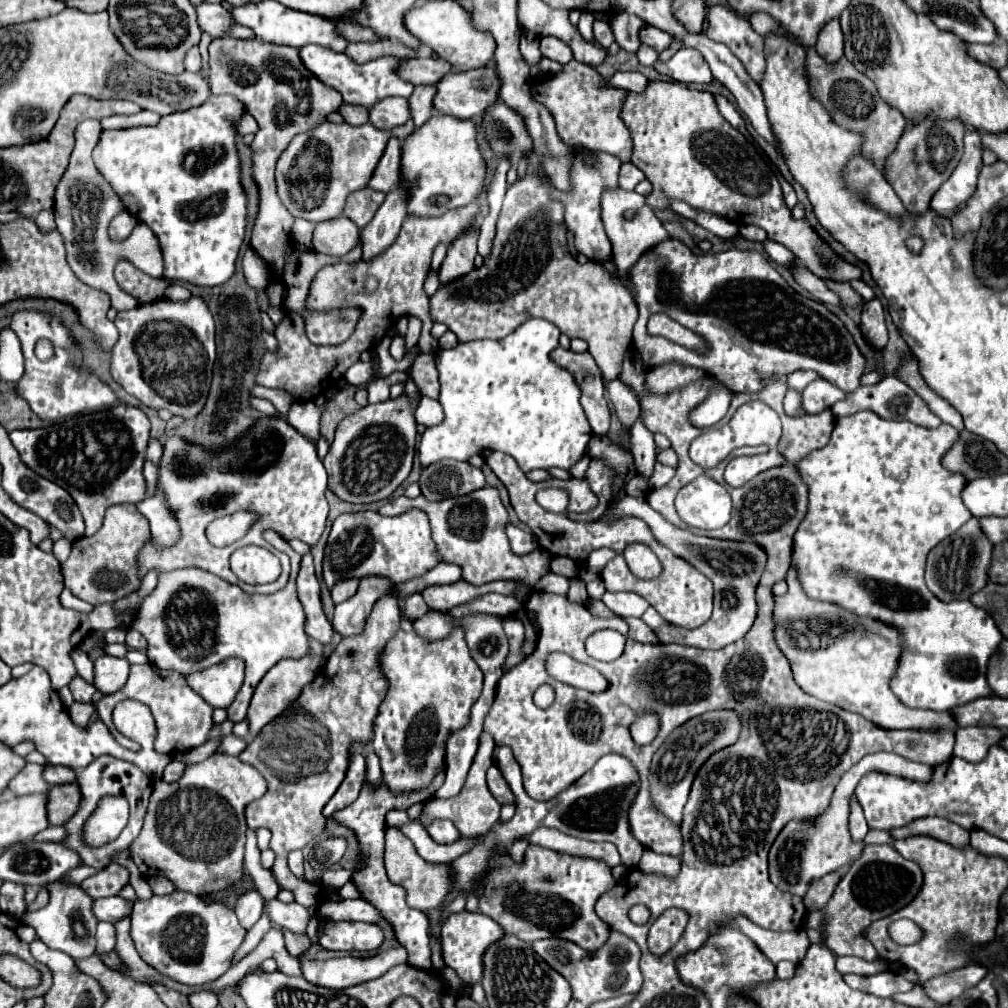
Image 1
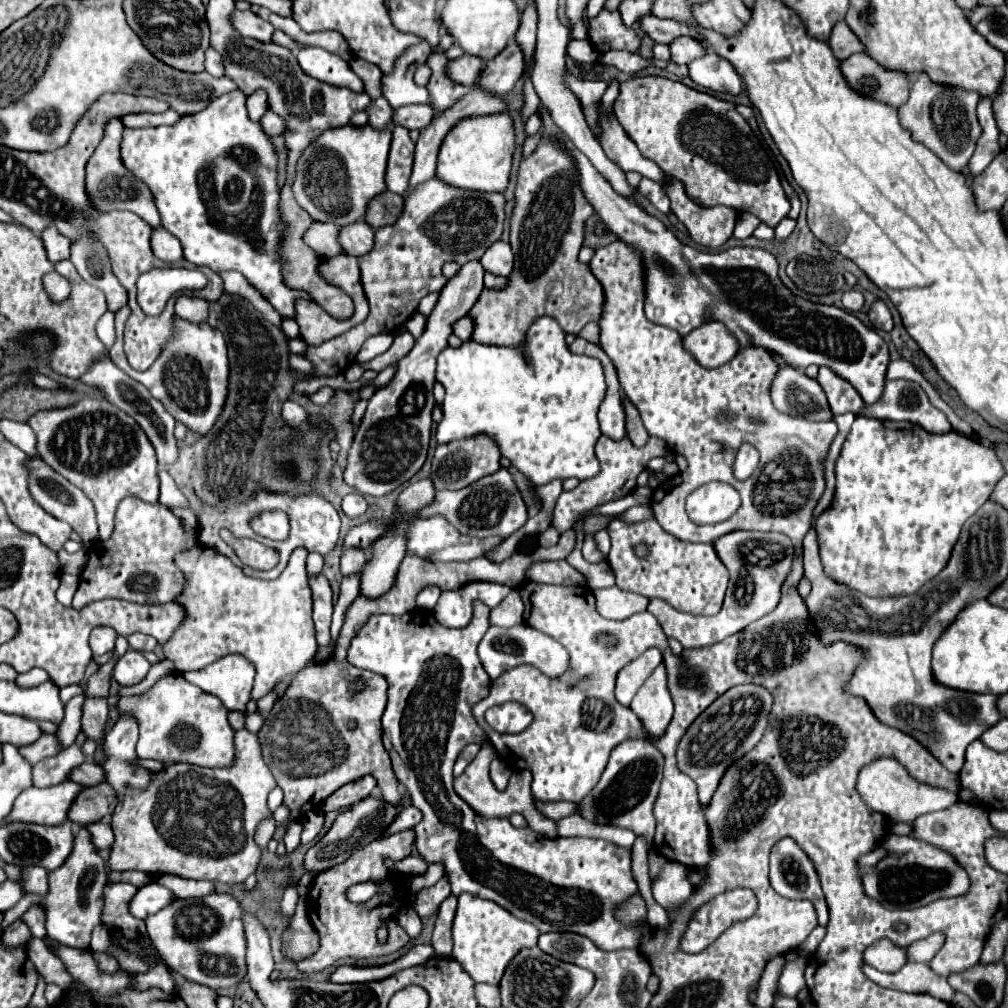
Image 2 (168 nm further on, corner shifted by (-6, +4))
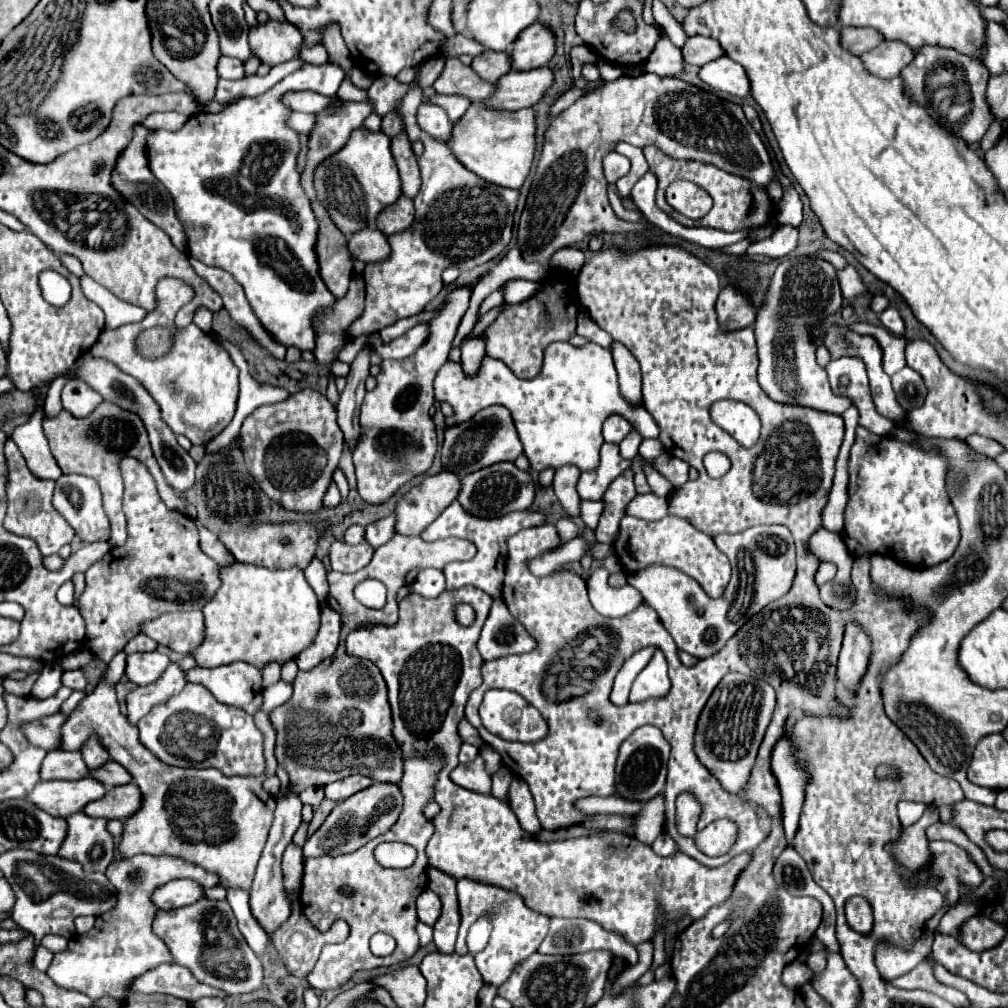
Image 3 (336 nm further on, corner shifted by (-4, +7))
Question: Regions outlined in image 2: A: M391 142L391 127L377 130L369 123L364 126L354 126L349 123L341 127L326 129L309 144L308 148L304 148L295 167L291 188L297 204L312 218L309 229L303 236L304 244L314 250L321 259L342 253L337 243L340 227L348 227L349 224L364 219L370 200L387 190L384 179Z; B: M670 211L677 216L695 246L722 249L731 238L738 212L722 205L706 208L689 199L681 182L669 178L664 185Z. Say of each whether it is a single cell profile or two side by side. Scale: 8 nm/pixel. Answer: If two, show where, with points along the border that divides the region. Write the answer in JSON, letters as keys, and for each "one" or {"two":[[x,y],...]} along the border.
{"A":{"two":[[312,221],[331,222],[339,227]]},"B":"one"}

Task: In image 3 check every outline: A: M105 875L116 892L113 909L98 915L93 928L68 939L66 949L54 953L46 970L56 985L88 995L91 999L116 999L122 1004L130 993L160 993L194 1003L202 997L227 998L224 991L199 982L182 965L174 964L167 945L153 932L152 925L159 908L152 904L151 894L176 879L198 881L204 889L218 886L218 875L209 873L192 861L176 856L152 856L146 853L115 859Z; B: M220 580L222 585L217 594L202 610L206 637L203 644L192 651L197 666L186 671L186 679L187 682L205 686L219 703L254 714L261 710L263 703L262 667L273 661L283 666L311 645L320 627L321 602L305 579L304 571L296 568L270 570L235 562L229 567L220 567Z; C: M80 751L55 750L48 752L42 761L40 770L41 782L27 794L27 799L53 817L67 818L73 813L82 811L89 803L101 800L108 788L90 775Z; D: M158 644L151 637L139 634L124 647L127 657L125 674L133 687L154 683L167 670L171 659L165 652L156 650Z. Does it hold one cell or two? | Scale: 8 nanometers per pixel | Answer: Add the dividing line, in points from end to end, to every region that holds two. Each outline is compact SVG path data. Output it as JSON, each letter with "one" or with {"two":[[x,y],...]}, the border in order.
{"A":{"two":[[173,964],[162,963],[140,974],[131,982],[130,992]]},"B":{"two":[[197,666],[212,667],[228,661],[245,660],[261,668]]},"C":{"two":[[88,775],[77,779],[49,779],[41,781]]},"D":{"two":[[156,650],[134,652],[128,655]]}}

